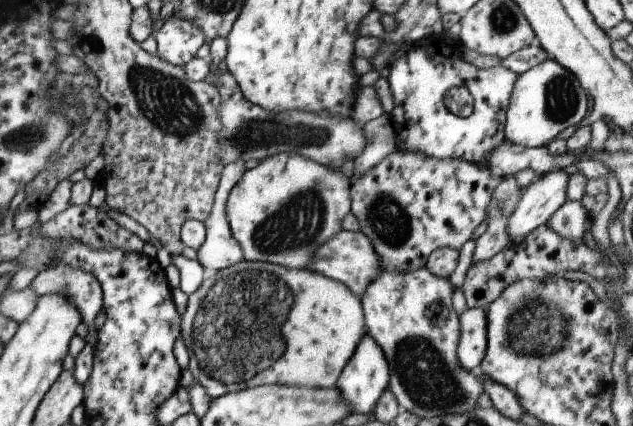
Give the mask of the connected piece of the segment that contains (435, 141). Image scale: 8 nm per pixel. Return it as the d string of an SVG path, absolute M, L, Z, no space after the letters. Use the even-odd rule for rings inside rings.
M444 44L441 50L430 58L424 49L424 46L419 45L413 50L409 50L405 56L395 60L393 66L389 68L390 73L387 79L395 102L395 108L391 115L399 125L398 135L401 135L397 142L398 149L421 152L421 154L425 154L429 158L437 158L437 160L461 158L461 160L473 162L477 166L489 167L487 164L489 152L495 150L497 146L501 146L505 141L506 110L519 75L501 65L495 66L495 68L477 68L466 59L464 51L455 46L450 47ZM461 86L467 88L474 98L473 114L468 117L455 116L443 102L447 90Z

